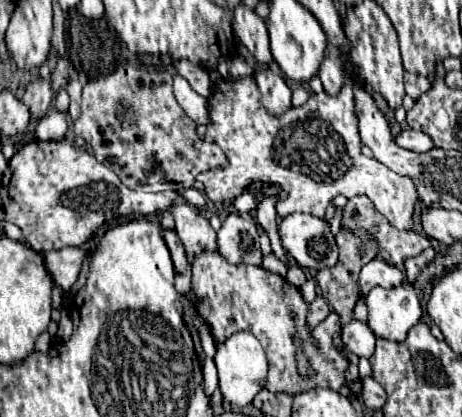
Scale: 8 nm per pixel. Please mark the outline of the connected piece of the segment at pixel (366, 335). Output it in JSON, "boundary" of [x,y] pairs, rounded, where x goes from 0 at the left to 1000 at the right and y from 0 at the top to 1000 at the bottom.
{"boundary":[[[762,767],[749,782],[740,782],[740,815],[753,835],[753,863],[762,873],[775,871],[775,859],[801,859],[810,849],[814,830],[814,806],[797,787],[797,777]]]}

